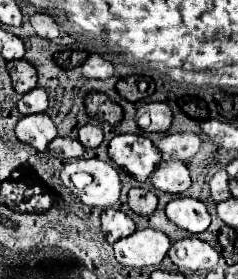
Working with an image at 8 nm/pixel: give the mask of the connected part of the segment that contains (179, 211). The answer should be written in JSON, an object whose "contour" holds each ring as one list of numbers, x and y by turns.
{"contour":[[174,198,166,204,166,216,170,222,176,222,178,228,190,234,200,234,210,226,206,206,194,198]]}

